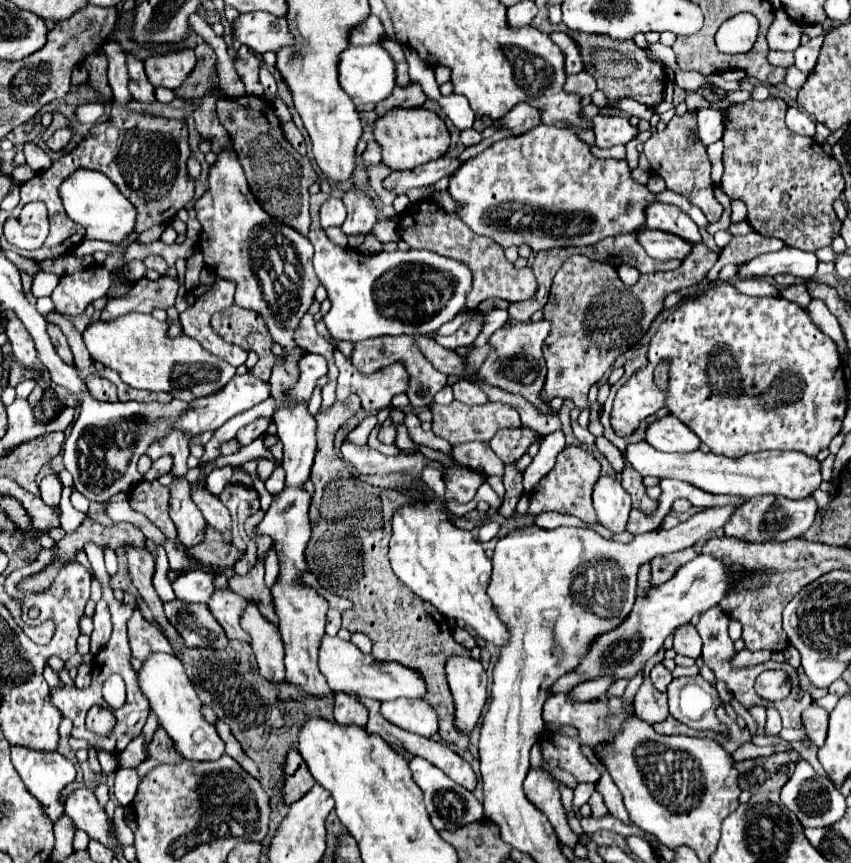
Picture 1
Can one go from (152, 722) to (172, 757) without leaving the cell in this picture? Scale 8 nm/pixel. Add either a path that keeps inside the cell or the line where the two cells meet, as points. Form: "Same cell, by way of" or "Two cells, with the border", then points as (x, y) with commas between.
Two cells, with the border (146, 759), (149, 756), (148, 746), (150, 745), (150, 742), (152, 742), (154, 732), (156, 732), (156, 728), (158, 728), (158, 726), (160, 725)

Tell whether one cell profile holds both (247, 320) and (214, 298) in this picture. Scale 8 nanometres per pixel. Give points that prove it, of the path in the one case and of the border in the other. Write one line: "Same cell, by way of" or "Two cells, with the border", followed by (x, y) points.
Two cells, with the border (235, 305), (223, 312), (213, 313), (211, 325), (219, 335), (222, 335), (226, 342), (240, 346), (240, 348), (248, 351)

